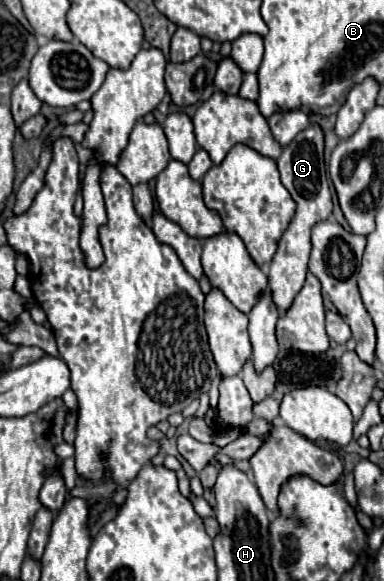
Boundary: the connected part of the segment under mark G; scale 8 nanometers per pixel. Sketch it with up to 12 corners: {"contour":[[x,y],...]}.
{"contour":[[317,123],[277,167],[297,203],[269,269],[285,311],[305,283],[311,227],[333,211]]}

